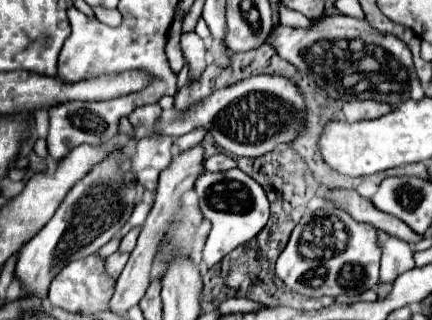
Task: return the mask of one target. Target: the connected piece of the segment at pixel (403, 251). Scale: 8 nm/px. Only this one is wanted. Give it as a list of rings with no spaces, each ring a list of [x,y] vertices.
[[[378,231],[378,241],[382,249],[382,267],[380,281],[394,281],[398,275],[414,267],[412,249],[406,241]]]

